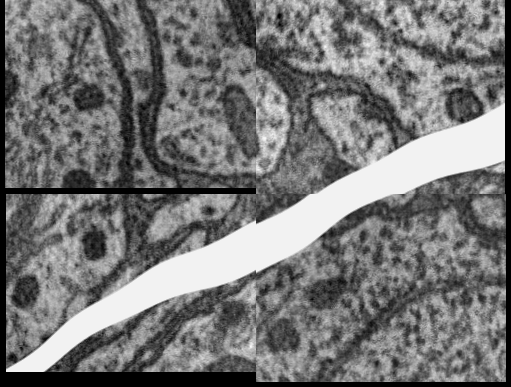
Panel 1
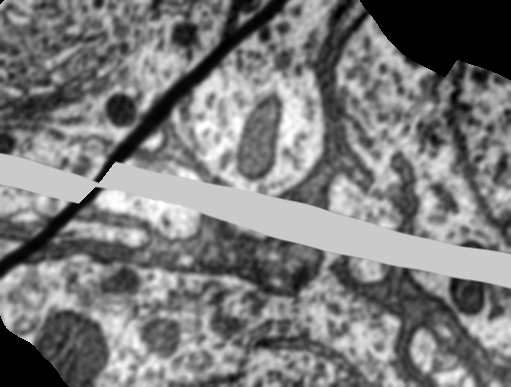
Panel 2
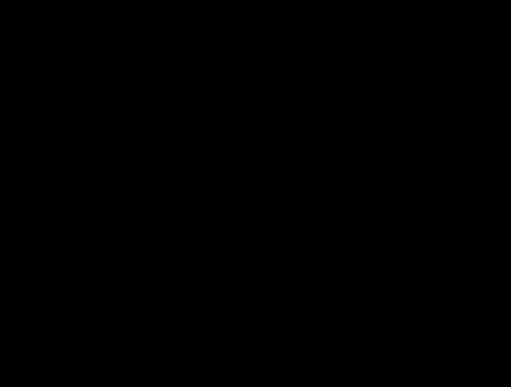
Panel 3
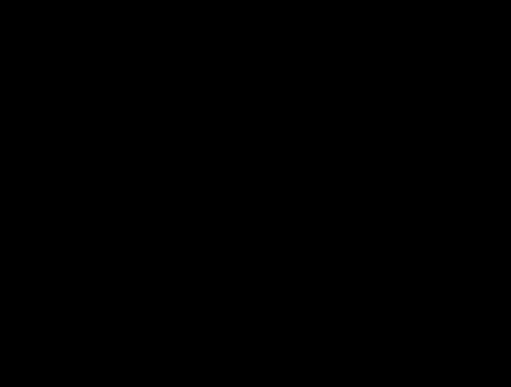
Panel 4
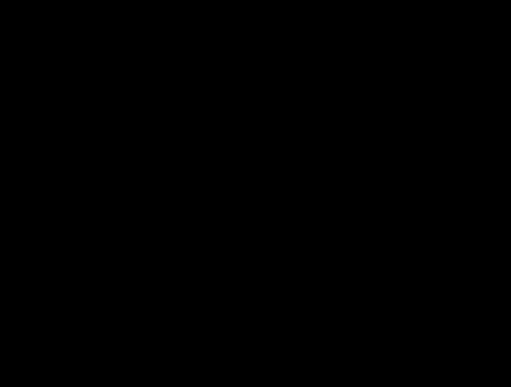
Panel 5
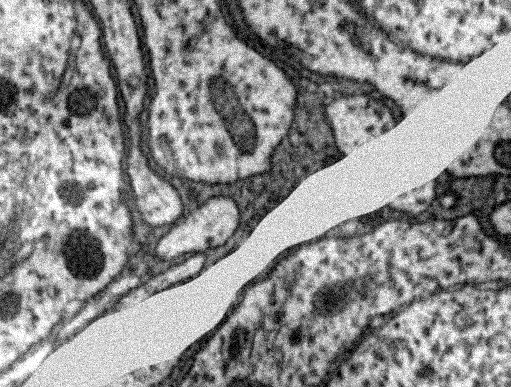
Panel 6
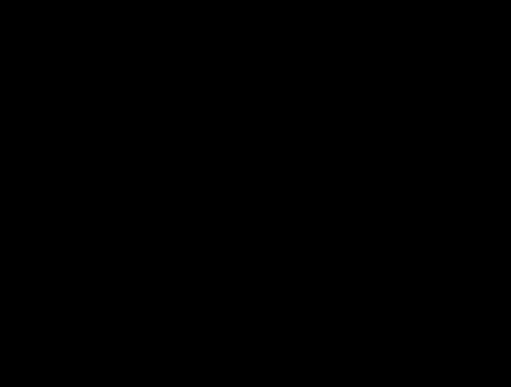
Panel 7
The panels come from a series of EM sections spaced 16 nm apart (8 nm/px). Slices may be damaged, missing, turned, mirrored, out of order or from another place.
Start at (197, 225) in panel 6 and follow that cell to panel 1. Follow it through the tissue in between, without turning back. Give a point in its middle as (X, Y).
(206, 202)

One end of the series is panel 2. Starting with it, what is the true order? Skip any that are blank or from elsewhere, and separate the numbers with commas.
2, 1, 6

